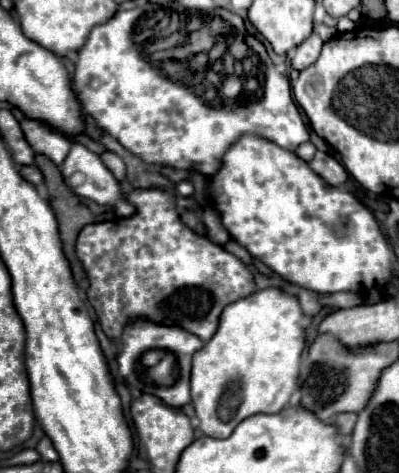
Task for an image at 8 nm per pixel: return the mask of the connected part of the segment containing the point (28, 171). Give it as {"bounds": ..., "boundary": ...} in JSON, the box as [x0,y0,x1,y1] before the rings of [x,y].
{"bounds":[19,165,43,185],"boundary":[[[35,165],[21,167],[21,169],[19,169],[19,173],[21,173],[21,177],[23,177],[25,181],[29,181],[29,183],[33,183],[33,185],[43,183],[43,175],[41,175],[41,171],[39,171]]]}

